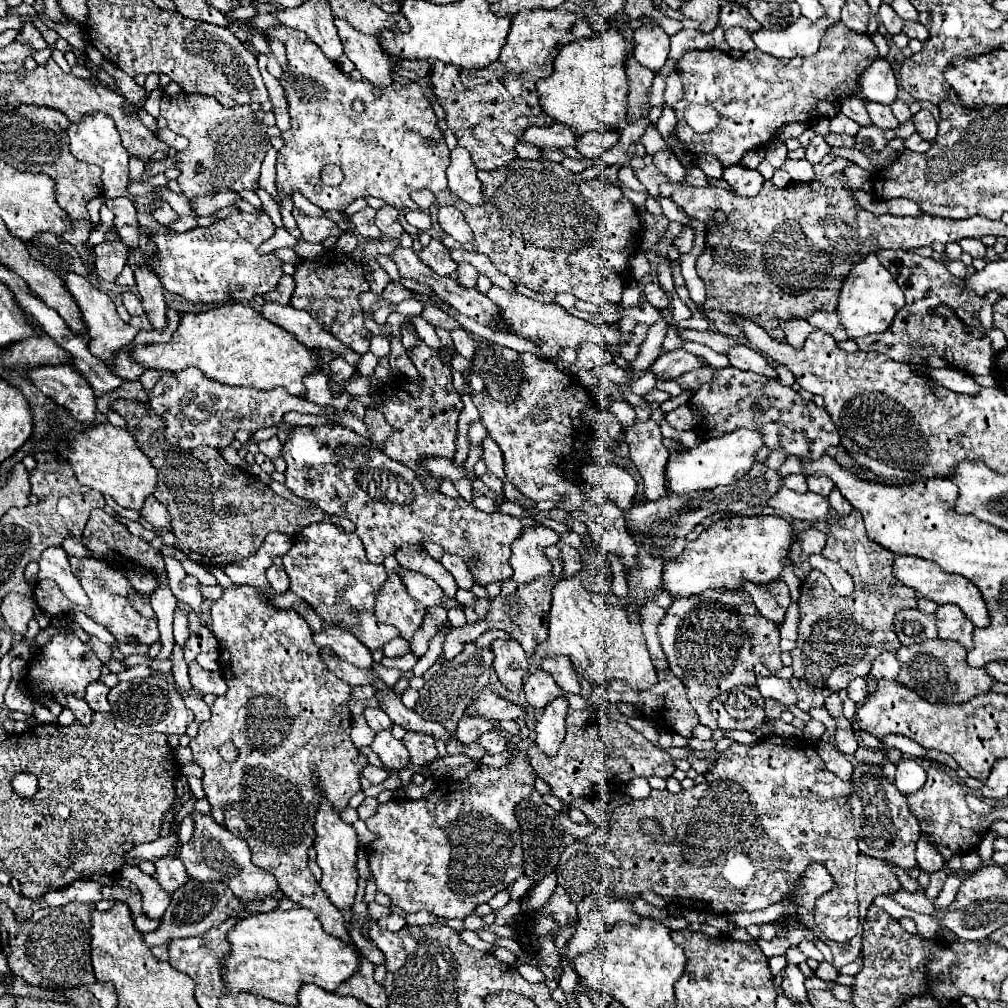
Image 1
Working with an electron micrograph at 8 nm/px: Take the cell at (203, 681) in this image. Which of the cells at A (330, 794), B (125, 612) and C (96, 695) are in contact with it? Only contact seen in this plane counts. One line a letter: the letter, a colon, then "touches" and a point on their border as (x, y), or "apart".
A: touches (225, 682)
B: apart
C: apart

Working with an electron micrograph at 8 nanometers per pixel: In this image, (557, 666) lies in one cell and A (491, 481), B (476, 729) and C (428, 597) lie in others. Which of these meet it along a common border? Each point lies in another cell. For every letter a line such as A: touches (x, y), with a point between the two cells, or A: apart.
A: apart
B: apart
C: apart

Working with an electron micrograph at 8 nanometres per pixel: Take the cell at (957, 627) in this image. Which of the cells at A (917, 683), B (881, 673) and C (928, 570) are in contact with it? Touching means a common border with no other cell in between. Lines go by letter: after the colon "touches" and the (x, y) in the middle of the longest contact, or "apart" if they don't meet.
A: touches (953, 641)
B: apart
C: touches (961, 611)

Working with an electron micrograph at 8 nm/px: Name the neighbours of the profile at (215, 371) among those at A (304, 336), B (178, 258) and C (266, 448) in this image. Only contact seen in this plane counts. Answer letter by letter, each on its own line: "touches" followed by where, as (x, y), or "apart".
A: touches (287, 331)
B: touches (233, 302)
C: apart

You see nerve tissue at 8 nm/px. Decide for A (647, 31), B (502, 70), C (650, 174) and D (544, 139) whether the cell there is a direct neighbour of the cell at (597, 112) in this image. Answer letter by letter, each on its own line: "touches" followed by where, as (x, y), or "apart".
A: touches (634, 45)
B: touches (551, 73)
C: apart
D: touches (566, 126)

